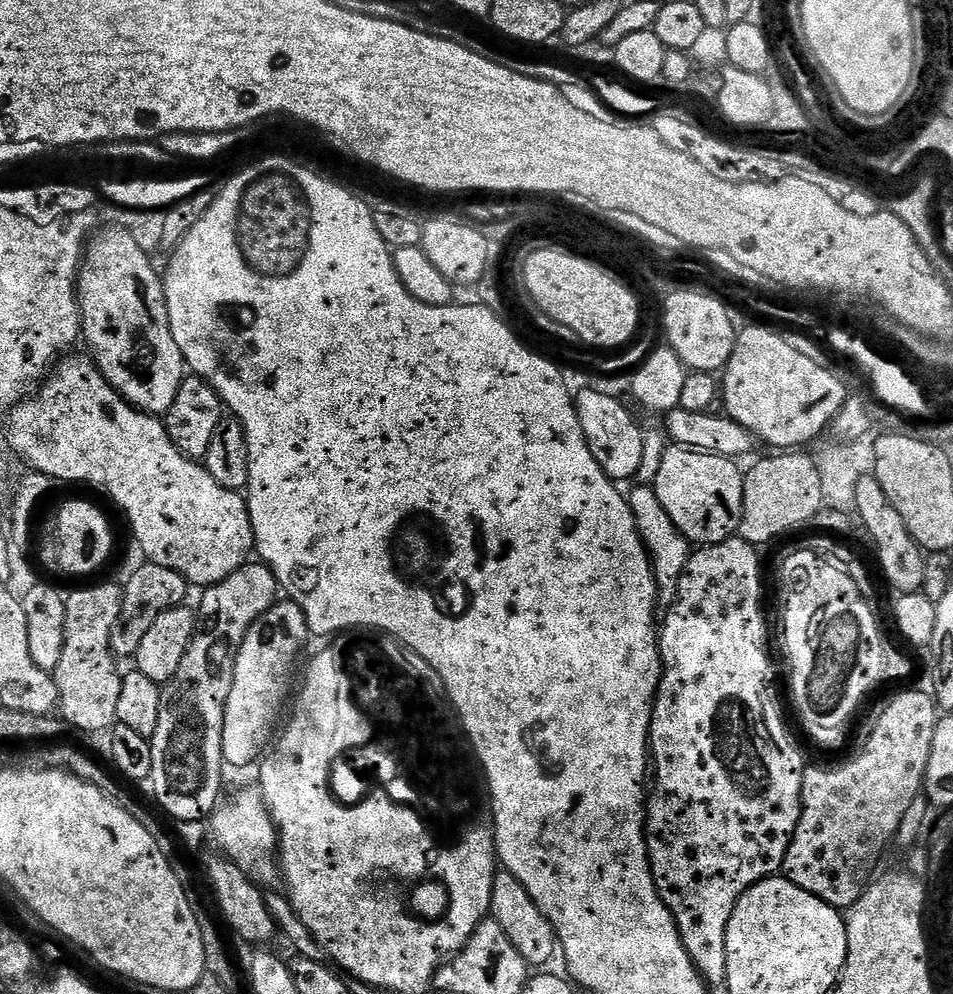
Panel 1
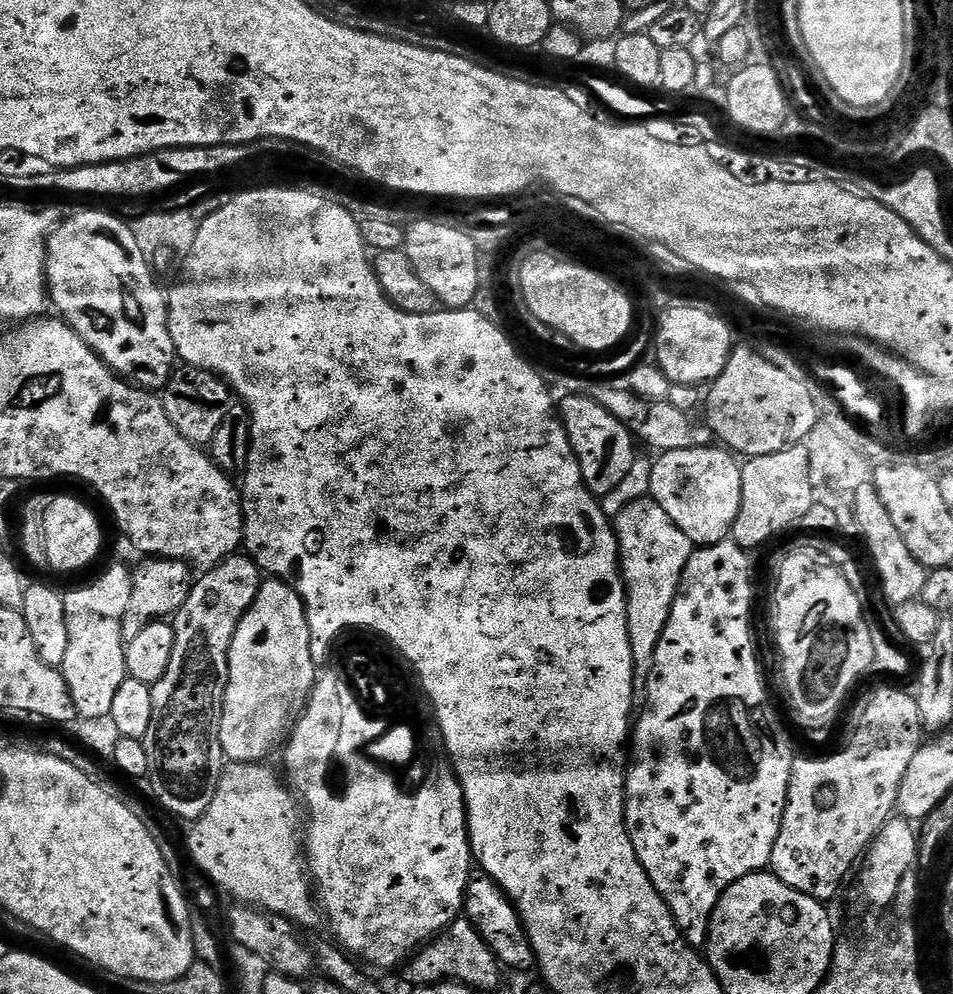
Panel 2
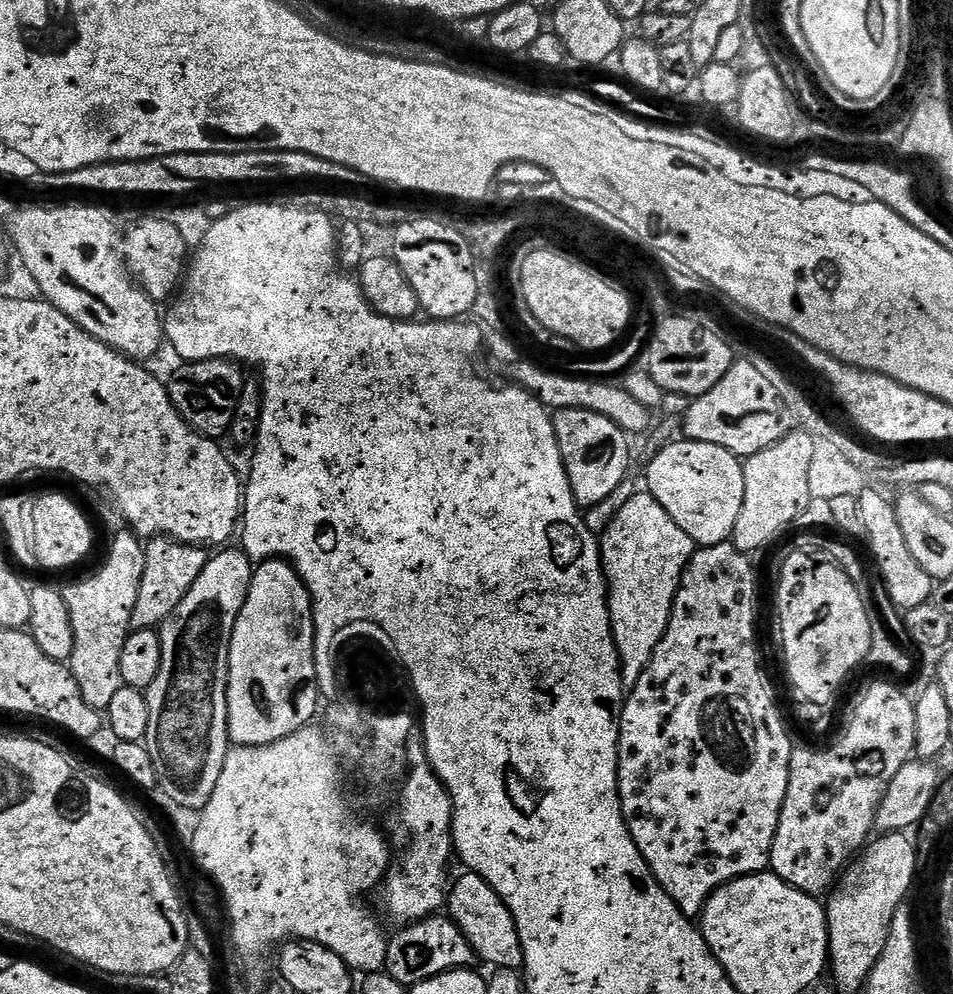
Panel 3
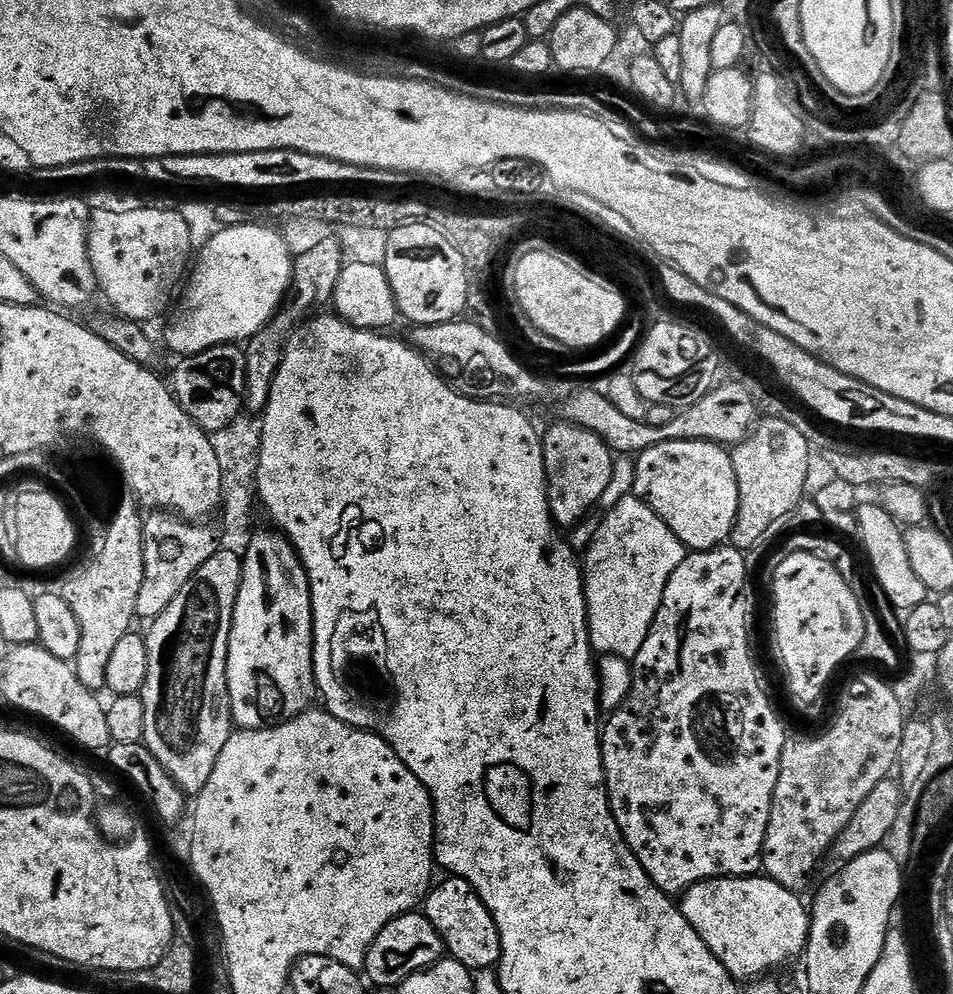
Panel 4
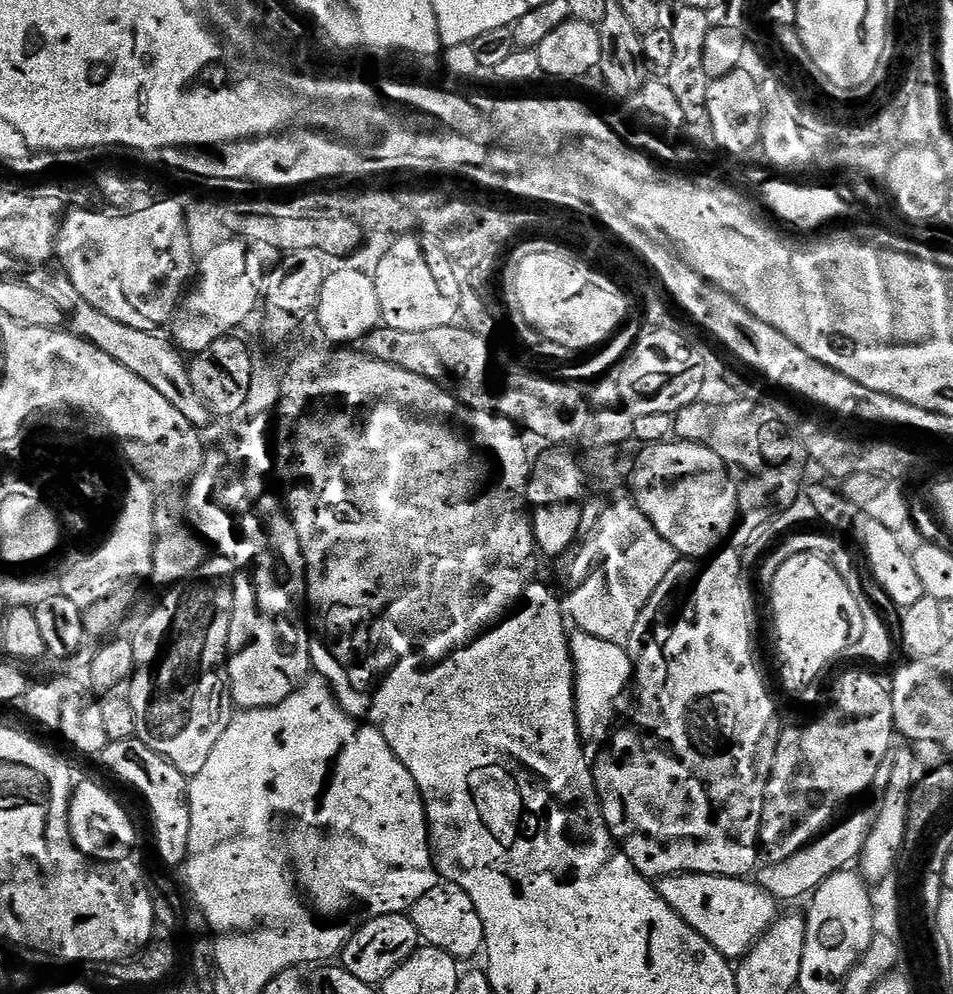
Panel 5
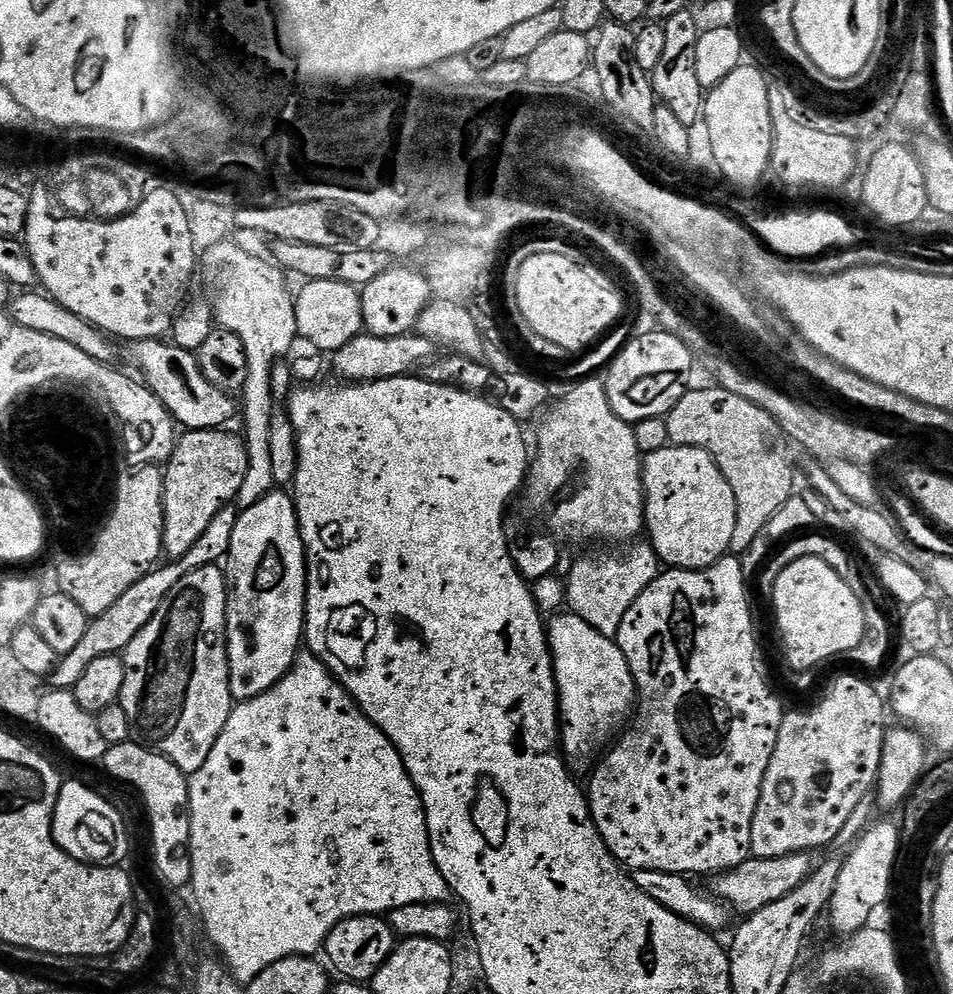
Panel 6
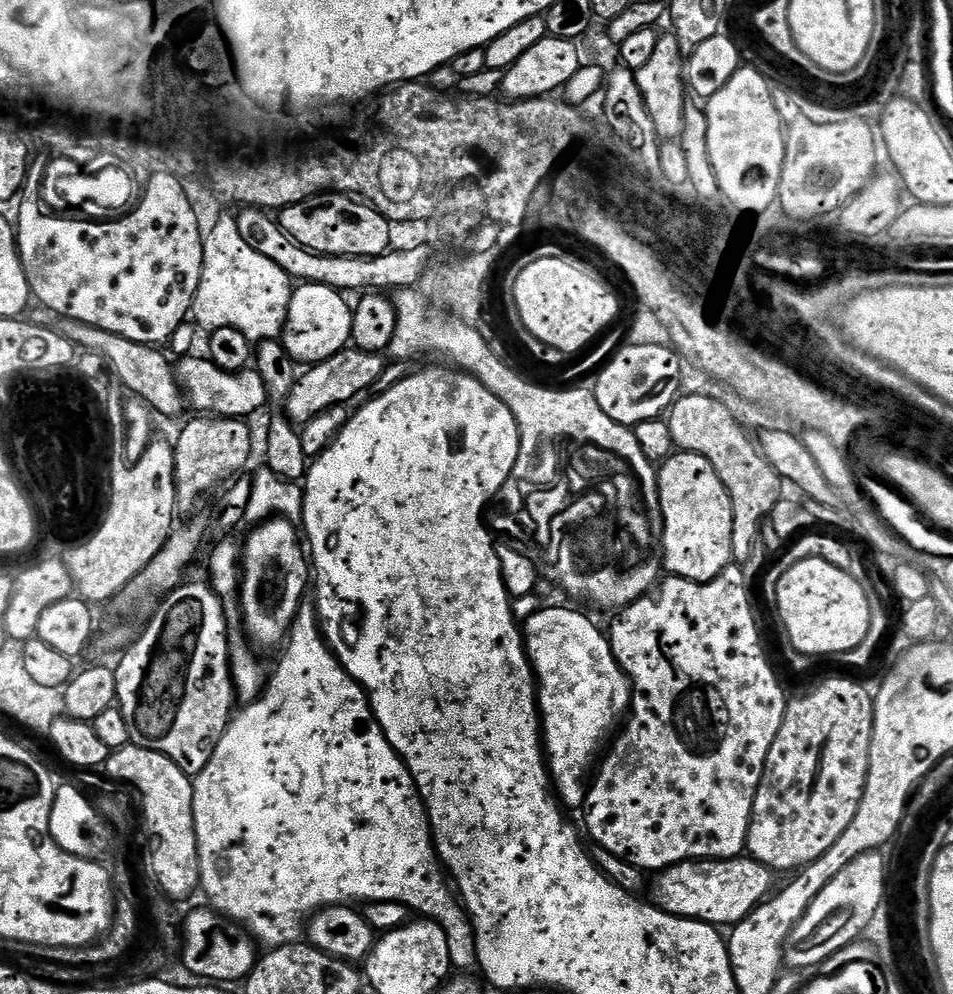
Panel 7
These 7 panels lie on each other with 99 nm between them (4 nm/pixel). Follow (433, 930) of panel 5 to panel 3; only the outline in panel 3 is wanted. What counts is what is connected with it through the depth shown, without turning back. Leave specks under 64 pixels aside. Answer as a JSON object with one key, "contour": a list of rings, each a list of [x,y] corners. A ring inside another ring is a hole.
{"contour":[[[465,871],[463,875],[457,878],[456,885],[453,888],[451,885],[450,891],[447,893],[447,915],[456,924],[458,930],[462,932],[466,938],[466,942],[475,950],[477,957],[481,961],[485,960],[486,963],[492,964],[491,966],[495,966],[496,968],[519,969],[524,963],[524,955],[521,952],[518,930],[514,926],[514,920],[507,906],[504,905],[492,887],[479,874]]]}

